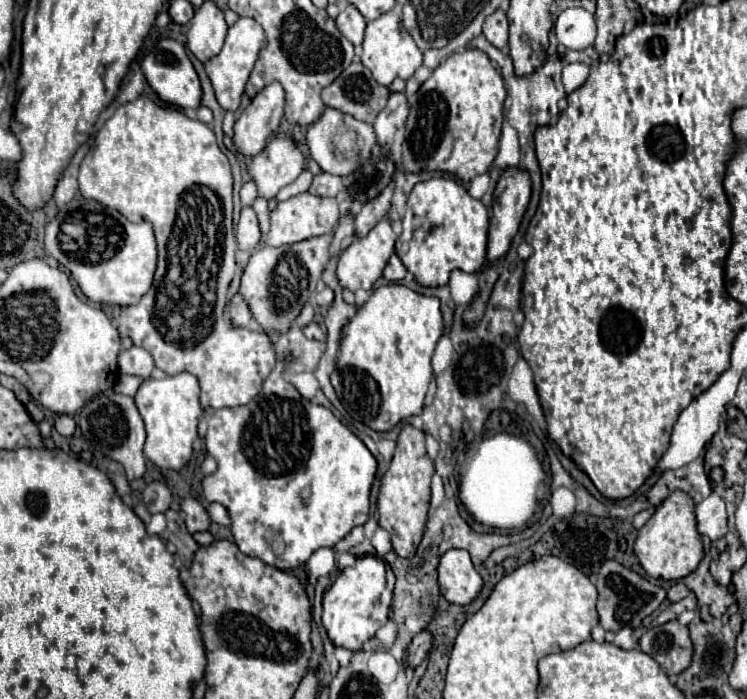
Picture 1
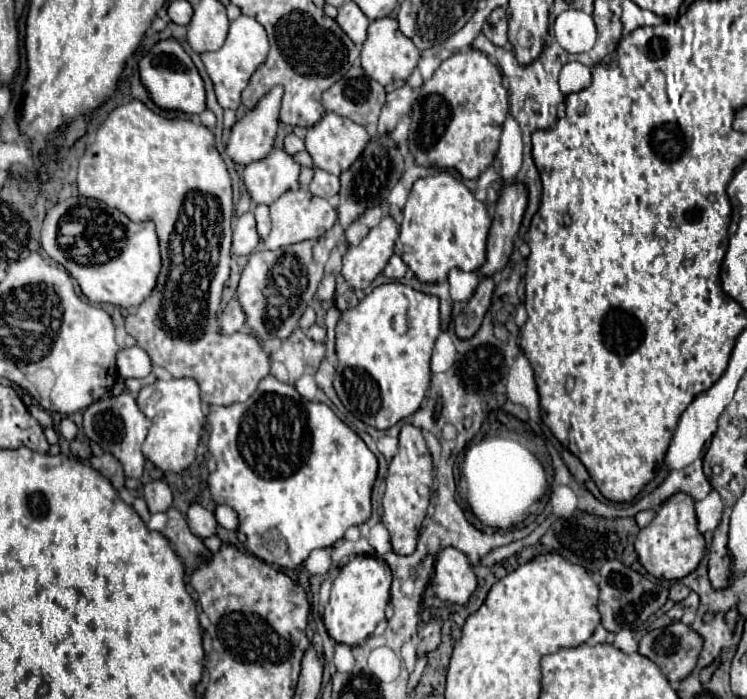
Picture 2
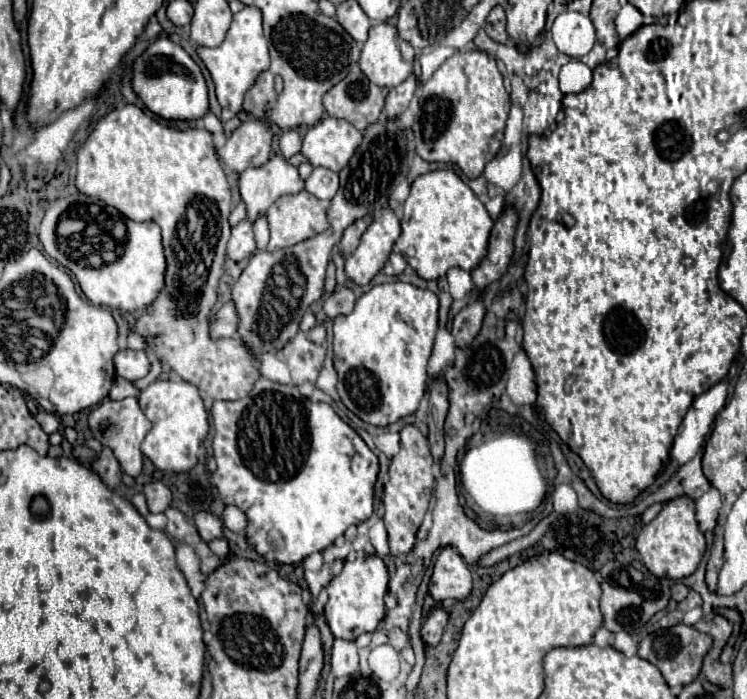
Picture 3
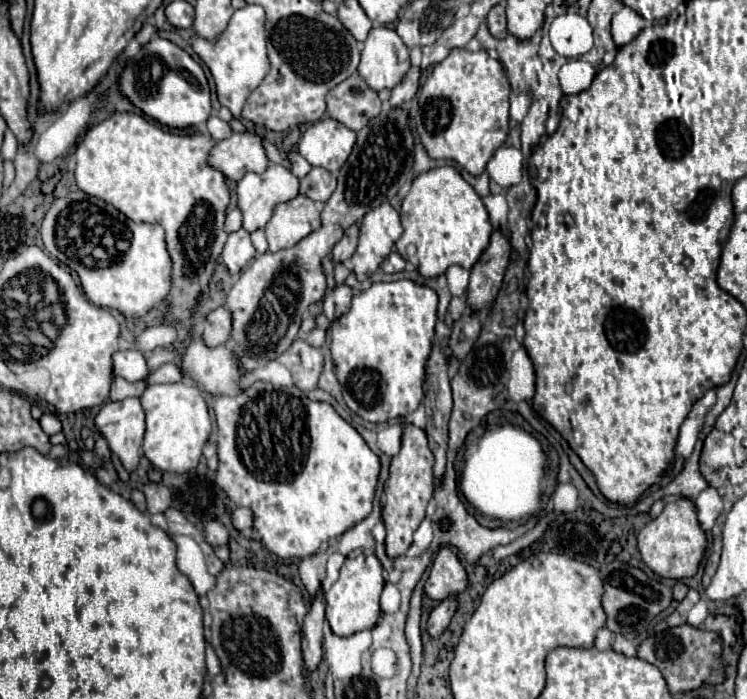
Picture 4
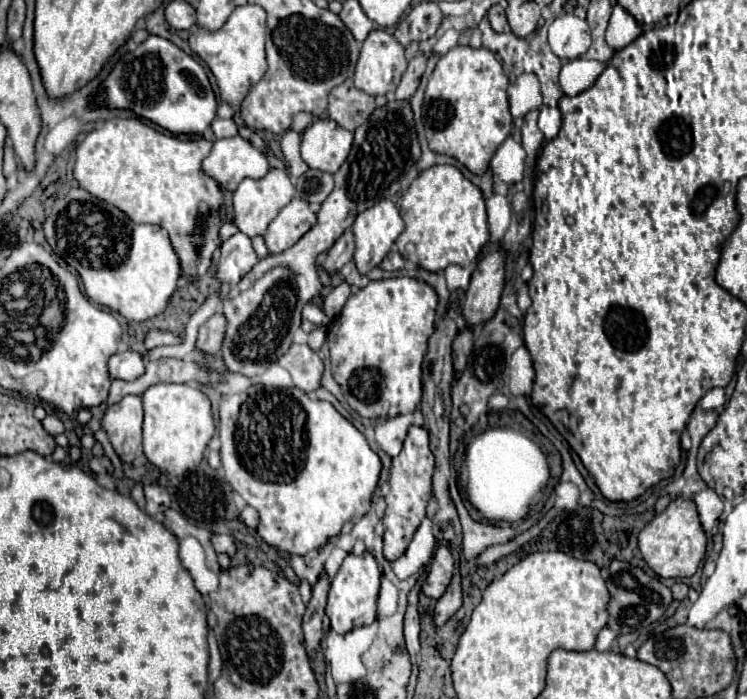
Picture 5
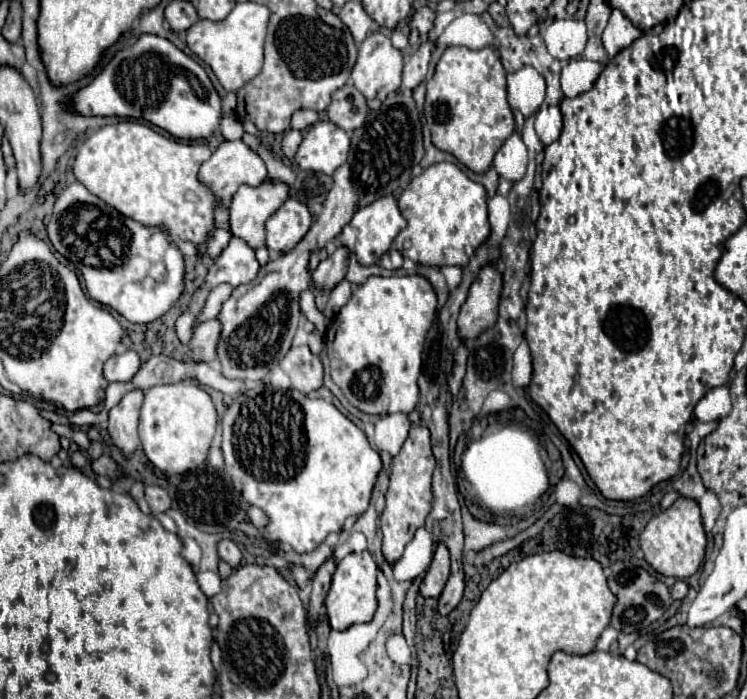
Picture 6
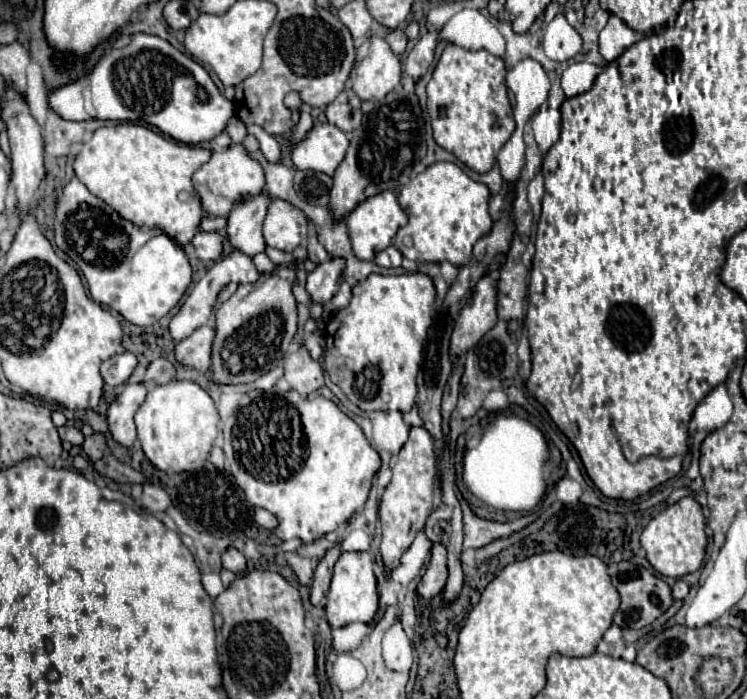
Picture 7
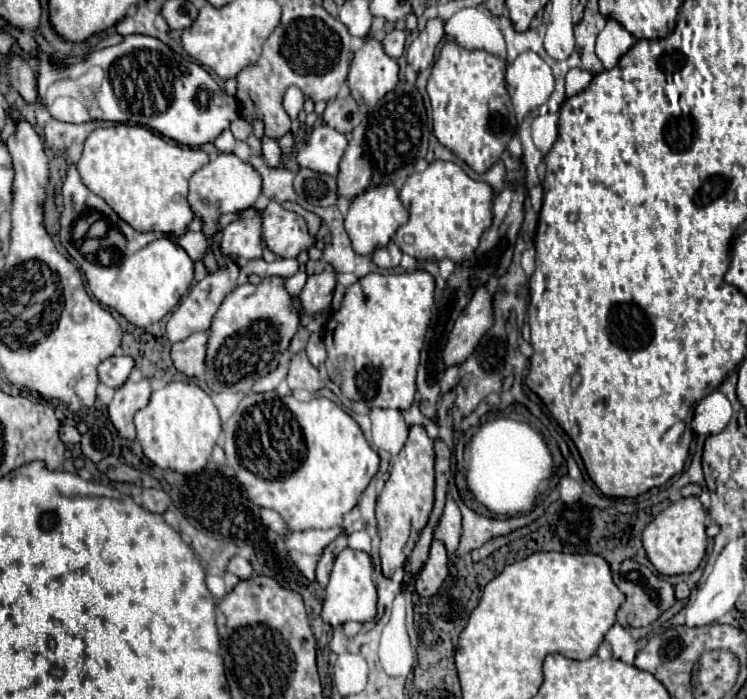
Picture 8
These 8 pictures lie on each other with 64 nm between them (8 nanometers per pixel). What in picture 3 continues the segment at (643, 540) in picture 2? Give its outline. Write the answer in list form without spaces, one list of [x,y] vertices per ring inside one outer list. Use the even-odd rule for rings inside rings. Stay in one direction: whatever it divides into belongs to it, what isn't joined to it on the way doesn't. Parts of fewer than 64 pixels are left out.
[[[682,496],[682,498],[674,498],[666,502],[662,512],[650,524],[646,524],[642,532],[638,534],[636,548],[640,552],[644,566],[658,578],[664,576],[664,578],[680,580],[694,574],[706,550],[704,534],[700,532],[698,522],[696,522],[694,500]]]

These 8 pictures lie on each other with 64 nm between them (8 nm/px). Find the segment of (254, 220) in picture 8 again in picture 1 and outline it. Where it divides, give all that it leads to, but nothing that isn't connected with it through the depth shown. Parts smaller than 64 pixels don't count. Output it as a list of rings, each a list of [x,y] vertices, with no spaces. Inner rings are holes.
[[[276,134],[268,142],[266,150],[252,160],[248,174],[258,188],[258,196],[272,200],[280,188],[292,184],[298,178],[302,168],[304,156],[294,146],[292,138]]]

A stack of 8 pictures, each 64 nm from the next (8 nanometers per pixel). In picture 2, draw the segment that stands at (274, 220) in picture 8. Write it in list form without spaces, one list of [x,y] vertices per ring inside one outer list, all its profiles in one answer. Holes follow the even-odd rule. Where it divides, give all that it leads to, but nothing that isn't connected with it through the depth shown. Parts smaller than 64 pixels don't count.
[[[296,190],[282,194],[272,206],[270,206],[270,218],[272,218],[272,232],[264,240],[266,250],[278,250],[288,244],[296,244],[310,238],[320,238],[324,232],[328,232],[336,222],[336,208],[330,200],[318,198],[310,194],[308,190]]]

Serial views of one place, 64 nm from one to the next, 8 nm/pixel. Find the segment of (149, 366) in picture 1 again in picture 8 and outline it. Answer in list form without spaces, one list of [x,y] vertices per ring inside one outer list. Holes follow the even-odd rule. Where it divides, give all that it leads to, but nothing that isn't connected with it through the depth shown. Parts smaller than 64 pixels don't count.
[[[112,356],[100,362],[98,378],[102,384],[110,388],[120,388],[128,380],[132,368],[134,368],[134,360],[130,356]]]

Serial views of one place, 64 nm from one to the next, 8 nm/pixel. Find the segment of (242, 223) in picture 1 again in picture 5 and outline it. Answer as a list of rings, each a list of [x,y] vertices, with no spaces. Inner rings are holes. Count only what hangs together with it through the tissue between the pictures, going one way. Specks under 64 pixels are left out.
[[[238,232],[220,246],[220,262],[216,266],[216,278],[224,284],[238,284],[244,274],[248,274],[258,256],[246,234]]]

